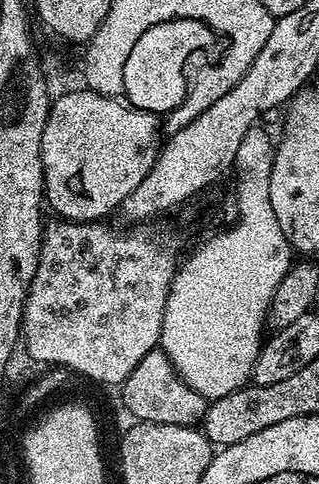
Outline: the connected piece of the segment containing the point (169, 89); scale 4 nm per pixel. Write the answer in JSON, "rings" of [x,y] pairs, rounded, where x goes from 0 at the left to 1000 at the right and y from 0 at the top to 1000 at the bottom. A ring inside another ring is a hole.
{"rings":[[[555,43],[524,48],[473,60],[417,101],[417,114],[404,118],[398,143],[392,143],[389,207],[420,225],[445,225],[464,233],[524,238],[533,227],[580,209],[574,196],[574,167],[567,167],[567,130],[592,110],[592,81],[599,68],[618,68],[618,95],[630,101],[636,89],[636,56],[605,43]],[[492,110],[505,110],[505,126],[492,126]],[[467,151],[467,155],[442,155]]]}

